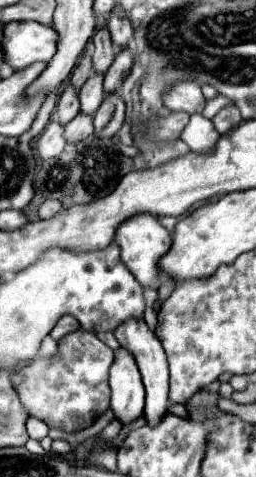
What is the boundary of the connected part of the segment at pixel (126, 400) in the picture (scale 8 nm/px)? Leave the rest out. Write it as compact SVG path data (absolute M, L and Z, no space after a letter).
M119 347L115 351L115 361L109 371L111 385L111 409L117 413L117 419L125 425L139 415L143 415L145 407L145 389L141 383L141 375L137 371L137 363L129 351Z

